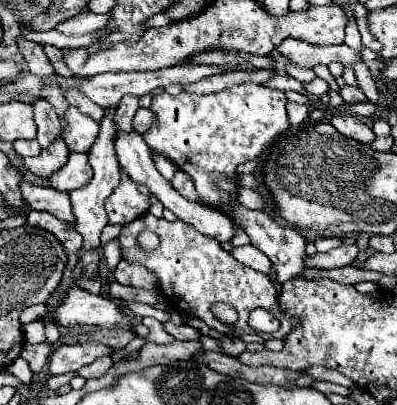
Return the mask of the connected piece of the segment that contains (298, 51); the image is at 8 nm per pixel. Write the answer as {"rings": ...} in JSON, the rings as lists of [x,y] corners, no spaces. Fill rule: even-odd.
{"rings":[[[288,38],[284,40],[278,48],[276,48],[284,58],[290,60],[290,64],[300,66],[300,68],[314,68],[318,64],[332,64],[332,62],[342,62],[342,64],[354,64],[360,58],[356,56],[356,52],[352,48],[348,48],[346,44],[340,46],[316,46],[316,44],[308,44],[296,38]]]}

